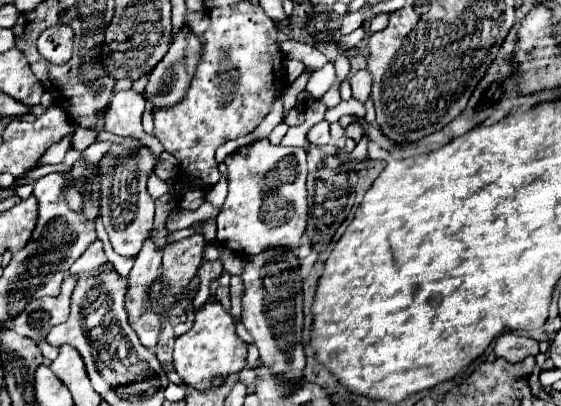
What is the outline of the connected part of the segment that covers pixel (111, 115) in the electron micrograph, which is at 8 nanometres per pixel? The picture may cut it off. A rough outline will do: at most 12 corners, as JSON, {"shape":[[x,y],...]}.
{"shape":[[117,92],[105,112],[105,130],[135,136],[155,154],[163,152],[153,134],[145,134],[141,94]]}

